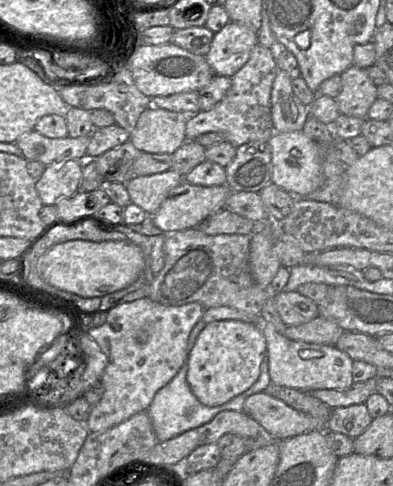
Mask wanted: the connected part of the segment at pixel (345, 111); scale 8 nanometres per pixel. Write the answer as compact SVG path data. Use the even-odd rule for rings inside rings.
M351 65L341 74L342 88L335 98L341 115L366 118L377 99L377 86L365 69Z

